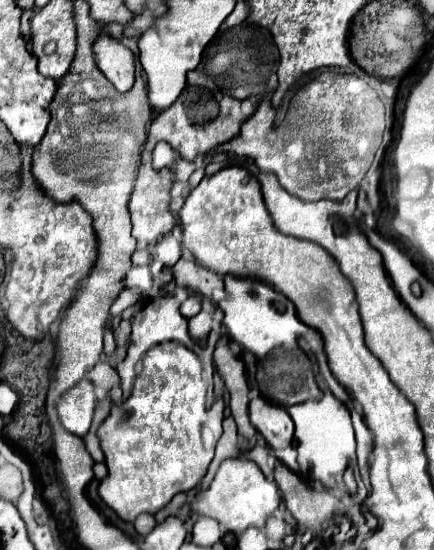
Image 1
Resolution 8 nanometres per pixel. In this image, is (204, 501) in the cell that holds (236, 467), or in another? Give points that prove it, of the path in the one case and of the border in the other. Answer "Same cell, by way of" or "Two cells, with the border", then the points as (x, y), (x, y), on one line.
Same cell, by way of (225, 486)

